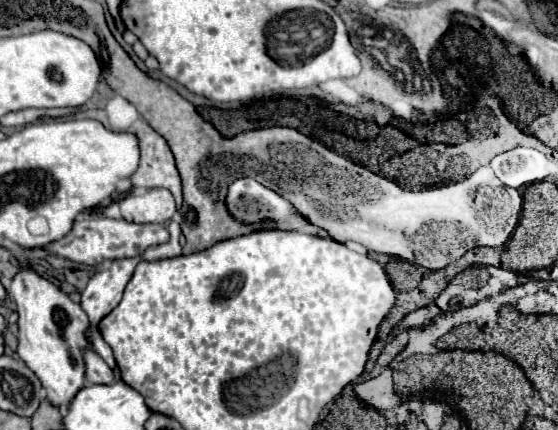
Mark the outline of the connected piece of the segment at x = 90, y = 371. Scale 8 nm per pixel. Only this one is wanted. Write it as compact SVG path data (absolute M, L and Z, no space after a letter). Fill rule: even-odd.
M87 349L83 351L83 361L85 361L85 383L101 383L101 385L109 385L113 383L113 371L107 367L107 363L93 351L93 349Z

